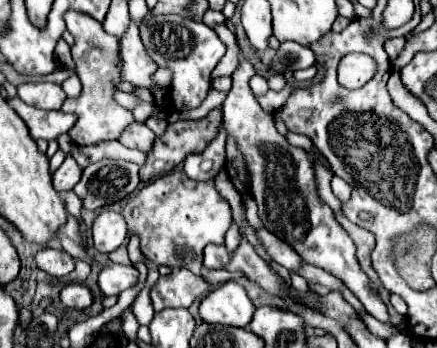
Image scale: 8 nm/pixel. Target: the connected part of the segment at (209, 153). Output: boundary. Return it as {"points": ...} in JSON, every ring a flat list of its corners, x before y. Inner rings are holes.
{"points":[[220,123,218,135,210,141,210,145,204,149,200,155,188,155,184,161,184,173,194,179,194,181,212,181,216,173,224,167,226,163,226,153,224,153,224,143,226,143,226,129]]}

